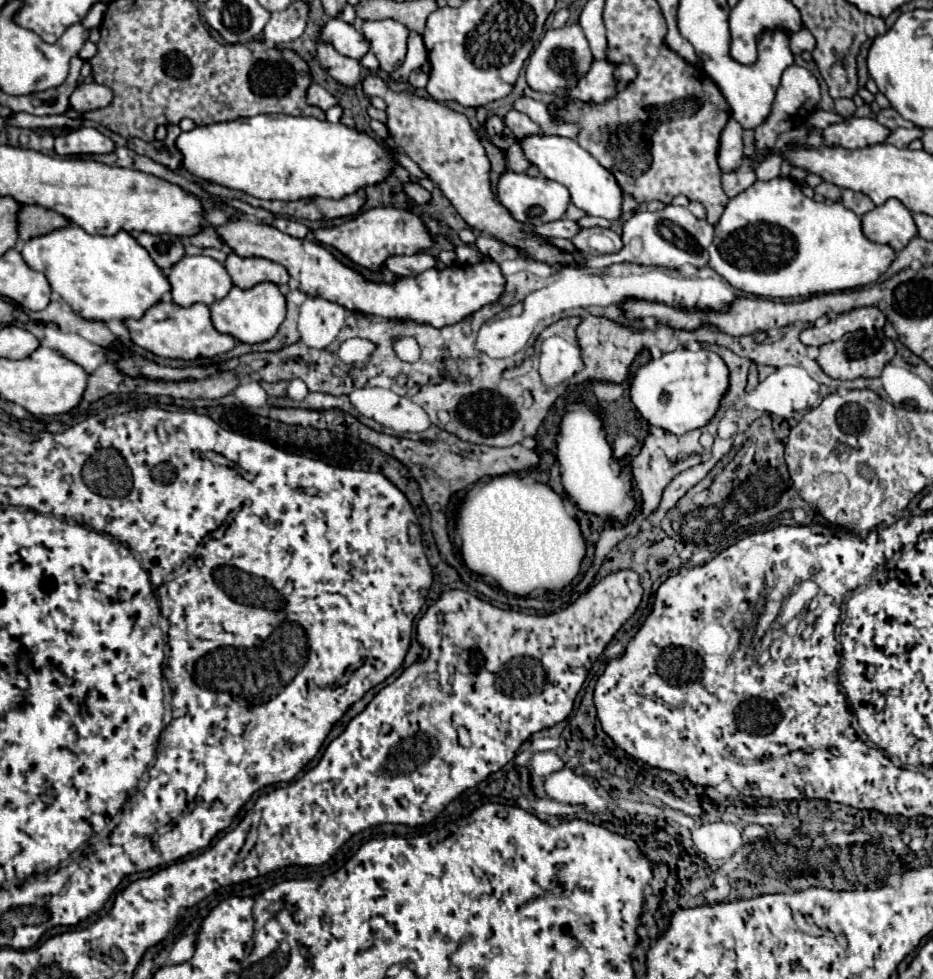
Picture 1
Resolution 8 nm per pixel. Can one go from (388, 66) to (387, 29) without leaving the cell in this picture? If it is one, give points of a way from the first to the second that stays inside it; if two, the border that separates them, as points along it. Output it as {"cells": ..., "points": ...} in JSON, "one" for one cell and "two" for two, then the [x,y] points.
{"cells":"one","points":[[384,48]]}

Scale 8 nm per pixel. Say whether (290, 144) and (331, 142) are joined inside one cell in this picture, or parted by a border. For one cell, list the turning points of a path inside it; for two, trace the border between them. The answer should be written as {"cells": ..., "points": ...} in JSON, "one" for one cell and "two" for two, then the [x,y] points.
{"cells":"one","points":[[311,145]]}

